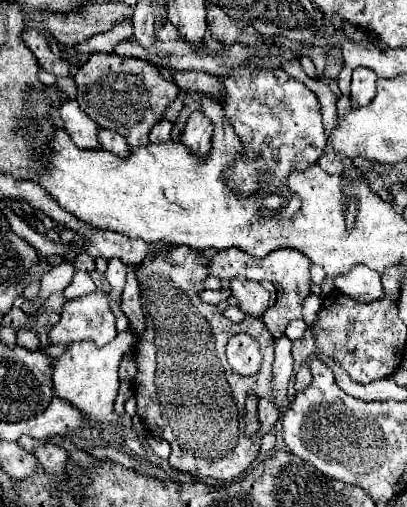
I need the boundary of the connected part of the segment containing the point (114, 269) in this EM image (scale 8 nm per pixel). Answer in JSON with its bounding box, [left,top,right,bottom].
[106,259,128,298]

